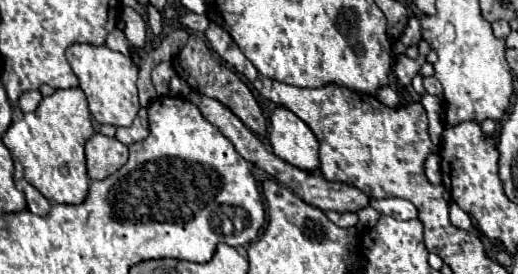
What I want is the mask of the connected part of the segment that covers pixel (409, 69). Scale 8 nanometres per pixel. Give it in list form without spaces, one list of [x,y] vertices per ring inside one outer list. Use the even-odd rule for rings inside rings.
[[[397,56],[397,62],[395,62],[395,76],[397,76],[397,84],[399,88],[403,90],[405,86],[411,84],[411,80],[417,76],[419,72],[419,62],[417,60],[411,60],[407,56]]]

